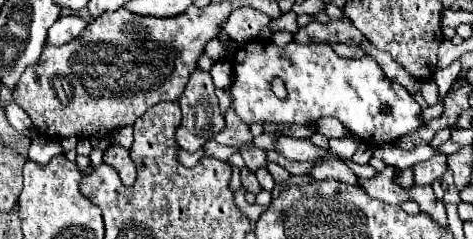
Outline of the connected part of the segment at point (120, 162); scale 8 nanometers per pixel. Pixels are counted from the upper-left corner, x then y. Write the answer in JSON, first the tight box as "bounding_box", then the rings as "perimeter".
{"bounding_box":[103,145,135,185],"perimeter":[[[111,145],[109,149],[105,149],[103,161],[111,167],[115,167],[115,171],[119,173],[123,185],[131,185],[135,181],[135,163],[129,157],[129,149],[121,147],[121,145]]]}

